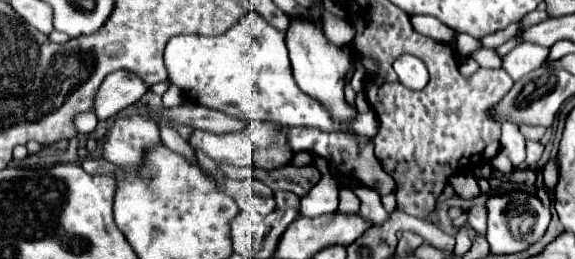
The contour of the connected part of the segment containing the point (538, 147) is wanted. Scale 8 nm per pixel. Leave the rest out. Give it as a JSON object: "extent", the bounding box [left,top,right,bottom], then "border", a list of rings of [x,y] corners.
{"extent":[525,141,543,167],"border":[[[527,141],[527,159],[525,159],[525,163],[529,167],[535,167],[537,161],[541,159],[541,155],[543,155],[543,143],[539,143],[539,141]]]}

